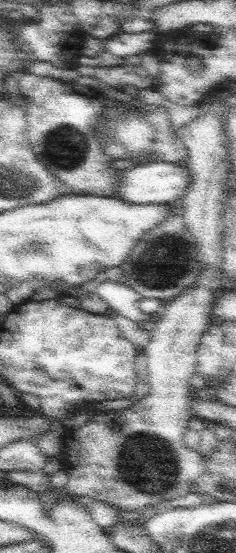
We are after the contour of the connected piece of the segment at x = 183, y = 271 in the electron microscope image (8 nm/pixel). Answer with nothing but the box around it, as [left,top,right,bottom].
[120,213,201,302]

